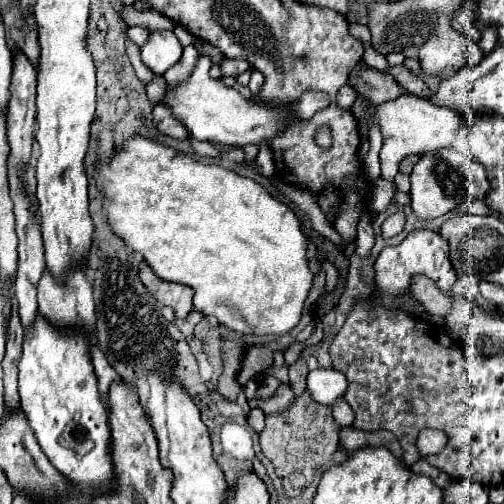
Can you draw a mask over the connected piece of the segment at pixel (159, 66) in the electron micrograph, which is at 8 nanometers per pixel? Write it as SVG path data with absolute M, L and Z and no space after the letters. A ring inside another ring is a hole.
M156 30L142 46L142 62L154 72L164 74L182 56L182 44L172 30Z

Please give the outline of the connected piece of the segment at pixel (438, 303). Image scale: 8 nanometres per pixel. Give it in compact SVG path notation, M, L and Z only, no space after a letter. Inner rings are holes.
M416 276L410 292L418 302L422 302L428 314L434 314L440 318L446 318L450 314L450 304L452 304L450 298L444 296L444 292L440 292L430 278Z

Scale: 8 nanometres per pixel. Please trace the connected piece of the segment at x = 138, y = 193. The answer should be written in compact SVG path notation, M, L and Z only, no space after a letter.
M132 136L132 138L124 140L122 148L114 150L114 154L108 160L100 160L96 164L96 170L94 170L94 180L96 180L96 186L102 192L102 196L110 200L108 220L110 220L110 226L116 232L116 236L120 236L128 248L132 248L134 252L140 252L144 256L144 260L148 262L148 266L156 272L156 276L160 276L166 282L178 282L178 284L186 284L186 286L194 288L196 290L194 308L198 312L202 312L204 316L214 316L222 326L226 326L238 334L256 334L256 336L276 334L276 336L282 336L282 334L288 334L298 324L304 300L312 288L312 278L314 278L310 268L308 268L306 236L300 228L296 214L286 204L272 198L256 180L240 176L234 170L228 170L228 168L218 166L218 164L202 164L202 162L198 162L198 160L194 160L182 152L176 152L176 150L172 150L164 144L158 144L150 138L144 138L144 136Z

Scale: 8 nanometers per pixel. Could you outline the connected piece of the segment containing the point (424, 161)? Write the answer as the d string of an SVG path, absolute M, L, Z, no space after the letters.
M442 148L434 154L422 154L422 158L414 164L410 180L412 180L412 190L410 190L412 210L418 220L434 220L466 200L484 202L484 196L488 192L486 170L476 162L454 160L454 150L448 148Z

